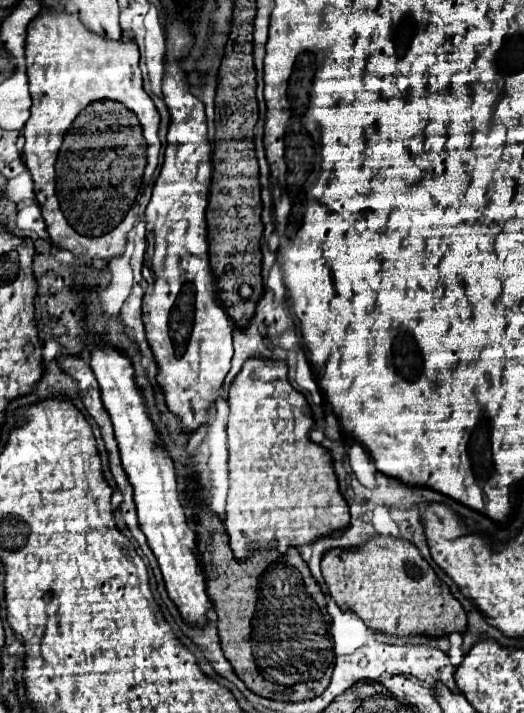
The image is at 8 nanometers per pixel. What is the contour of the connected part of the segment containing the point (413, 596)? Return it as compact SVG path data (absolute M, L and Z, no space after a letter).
M376 536L358 550L330 550L322 560L322 576L328 586L328 594L342 610L358 614L368 628L390 636L430 636L442 638L452 632L466 632L466 612L460 602L450 594L446 584L440 584L432 566L420 556L418 548L406 540Z

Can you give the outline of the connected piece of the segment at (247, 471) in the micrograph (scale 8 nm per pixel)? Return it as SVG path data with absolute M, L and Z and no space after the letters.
M250 358L246 360L242 372L234 378L230 386L230 416L228 416L228 468L230 468L230 490L226 506L226 532L230 536L230 548L236 558L248 558L250 550L276 548L286 554L290 546L302 548L314 544L322 536L346 530L350 524L348 504L338 490L338 478L332 470L332 460L328 450L314 444L308 438L312 428L310 408L300 392L296 392L288 382L286 362Z

